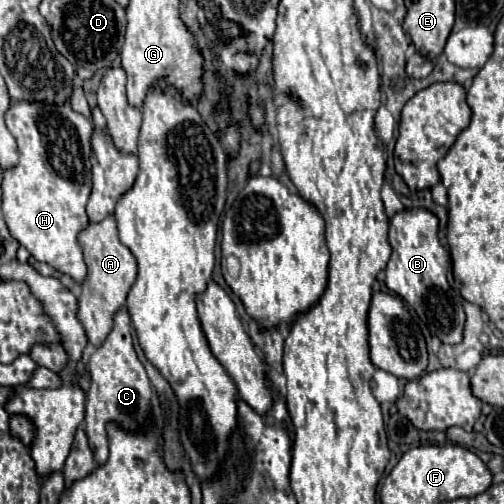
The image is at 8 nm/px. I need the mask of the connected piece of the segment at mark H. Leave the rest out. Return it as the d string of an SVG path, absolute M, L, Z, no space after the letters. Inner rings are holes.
M13 102L5 114L7 128L17 140L19 164L13 170L3 172L3 214L11 236L29 250L37 262L53 266L57 272L71 276L77 284L83 284L87 276L87 266L83 260L83 250L79 244L79 232L87 228L89 218L85 212L87 200L91 196L93 176L91 176L91 138L95 124L85 116L65 106L45 106L31 102Z

